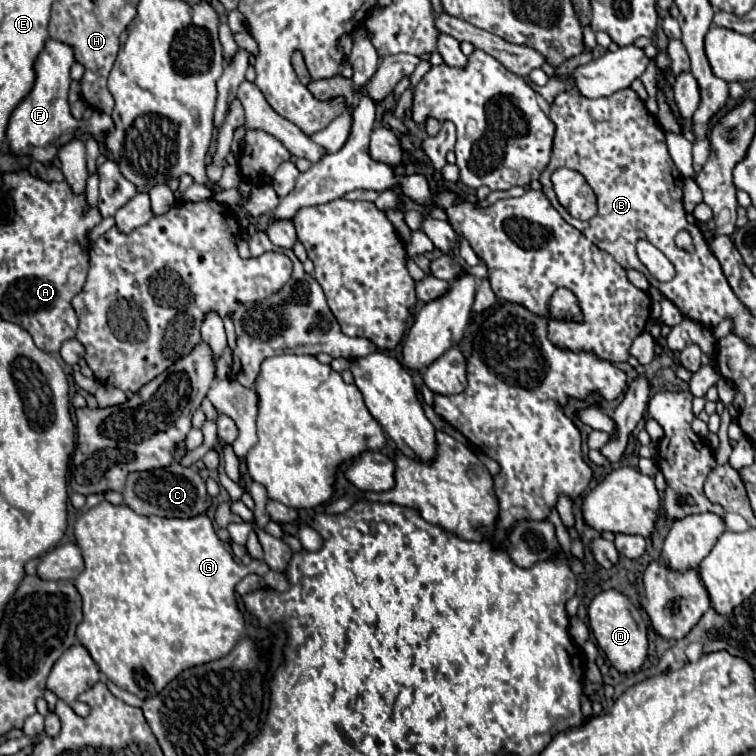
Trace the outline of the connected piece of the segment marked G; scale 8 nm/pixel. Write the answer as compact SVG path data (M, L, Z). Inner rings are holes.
M108 501L98 503L96 507L84 511L82 515L78 515L78 519L74 521L74 537L76 537L76 545L82 551L84 557L84 571L72 581L82 597L82 623L76 627L76 639L80 641L80 645L84 645L90 653L90 657L94 659L94 663L98 665L98 669L112 681L116 683L120 689L126 689L130 693L134 693L140 699L146 697L154 697L158 695L176 675L180 675L184 669L188 667L196 667L202 663L210 663L216 659L222 659L224 655L228 655L232 651L232 647L238 643L242 631L244 631L244 619L236 607L236 593L234 587L236 583L241 581L250 573L264 576L270 569L263 560L252 559L251 564L242 565L232 557L232 553L226 549L226 545L218 539L212 521L210 521L206 513L200 513L196 517L188 517L188 519L178 519L178 517L156 517L156 515L138 515L134 513L130 507L126 505L112 505Z

